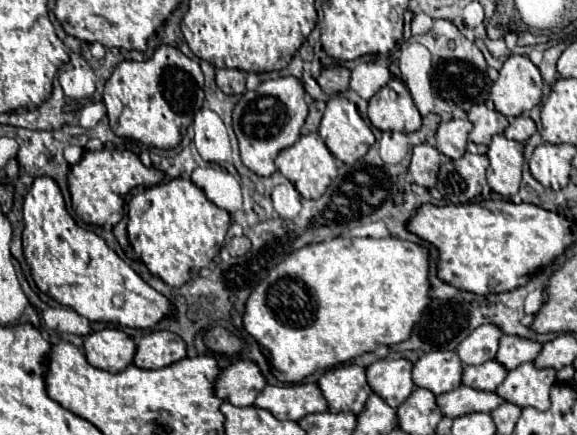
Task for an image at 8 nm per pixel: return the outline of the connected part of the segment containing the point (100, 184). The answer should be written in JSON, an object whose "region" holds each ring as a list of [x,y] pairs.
{"region":[[[130,150],[85,151],[82,160],[68,172],[68,190],[72,196],[72,208],[86,224],[118,224],[124,216],[124,196],[140,184],[160,184],[164,174],[156,168],[146,168],[140,158]]]}

